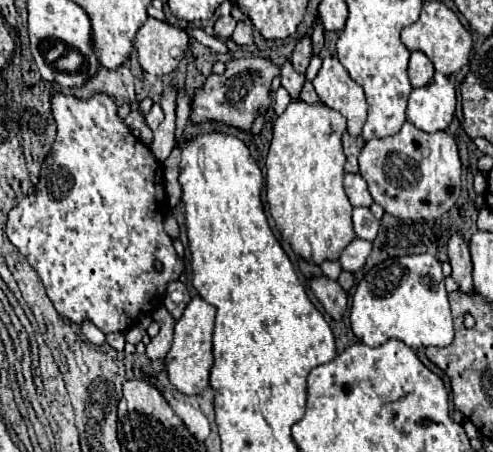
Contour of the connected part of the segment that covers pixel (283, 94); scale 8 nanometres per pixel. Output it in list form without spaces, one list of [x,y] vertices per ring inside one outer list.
[[[279,86],[279,88],[275,90],[275,114],[279,116],[281,112],[285,112],[285,108],[287,108],[289,102],[291,102],[289,92],[287,92],[283,86]]]

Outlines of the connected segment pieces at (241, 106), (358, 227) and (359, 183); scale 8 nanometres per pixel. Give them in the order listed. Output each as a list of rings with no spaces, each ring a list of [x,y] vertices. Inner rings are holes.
[[[241,58],[227,62],[223,74],[209,74],[203,86],[195,90],[191,102],[191,122],[205,124],[207,120],[211,120],[239,130],[249,130],[253,120],[269,108],[271,80],[279,72],[281,68],[267,58]]]
[[[354,207],[352,213],[353,230],[355,236],[361,240],[369,240],[373,242],[377,236],[377,228],[379,228],[379,220],[371,214],[368,207]]]
[[[345,174],[345,192],[349,196],[351,206],[371,206],[373,204],[367,184],[359,174]]]

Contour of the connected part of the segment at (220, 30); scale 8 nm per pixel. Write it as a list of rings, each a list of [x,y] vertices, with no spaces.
[[[221,16],[217,22],[215,22],[215,36],[225,40],[225,38],[231,38],[233,30],[235,30],[235,18],[233,16]]]

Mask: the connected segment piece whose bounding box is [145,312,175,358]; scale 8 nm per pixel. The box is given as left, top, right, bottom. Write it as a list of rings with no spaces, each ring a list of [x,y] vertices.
[[[167,312],[161,320],[159,320],[159,334],[155,338],[151,338],[151,342],[145,346],[145,354],[147,356],[157,356],[157,358],[163,358],[169,348],[171,348],[171,340],[173,340],[173,326],[175,326],[175,318]]]

